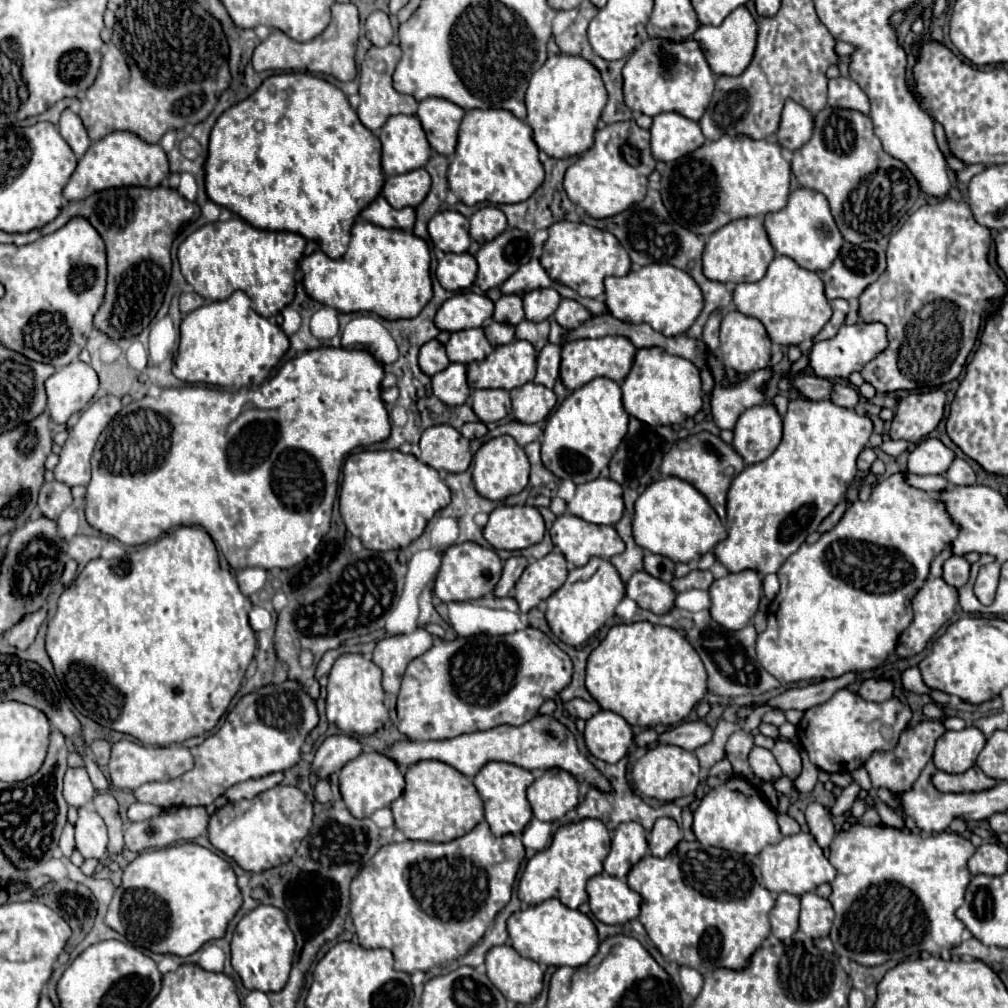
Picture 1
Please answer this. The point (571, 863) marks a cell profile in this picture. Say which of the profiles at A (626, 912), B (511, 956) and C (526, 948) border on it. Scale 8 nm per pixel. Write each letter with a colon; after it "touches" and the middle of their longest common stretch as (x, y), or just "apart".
A: touches (586, 884)
B: apart
C: touches (556, 899)

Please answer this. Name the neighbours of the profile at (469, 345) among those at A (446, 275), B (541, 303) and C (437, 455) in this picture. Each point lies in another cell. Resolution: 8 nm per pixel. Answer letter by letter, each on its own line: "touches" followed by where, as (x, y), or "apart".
A: apart
B: apart
C: apart

